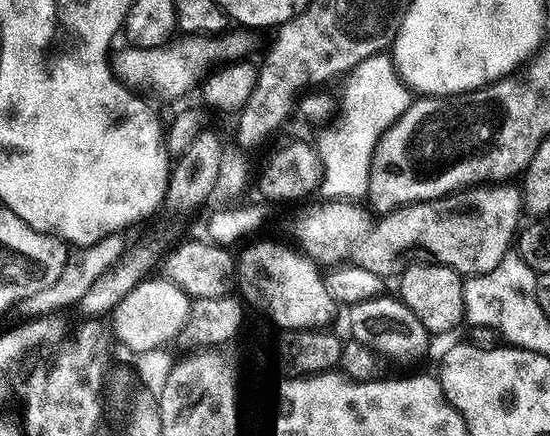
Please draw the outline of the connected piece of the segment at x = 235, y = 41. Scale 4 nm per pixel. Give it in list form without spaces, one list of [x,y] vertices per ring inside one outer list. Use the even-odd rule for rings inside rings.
[[[239,32],[231,33],[218,37],[186,37],[183,42],[172,40],[163,47],[155,48],[125,46],[125,49],[112,55],[113,75],[130,89],[147,88],[167,98],[179,98],[198,87],[210,66],[244,57],[241,55],[249,48],[248,38]]]

